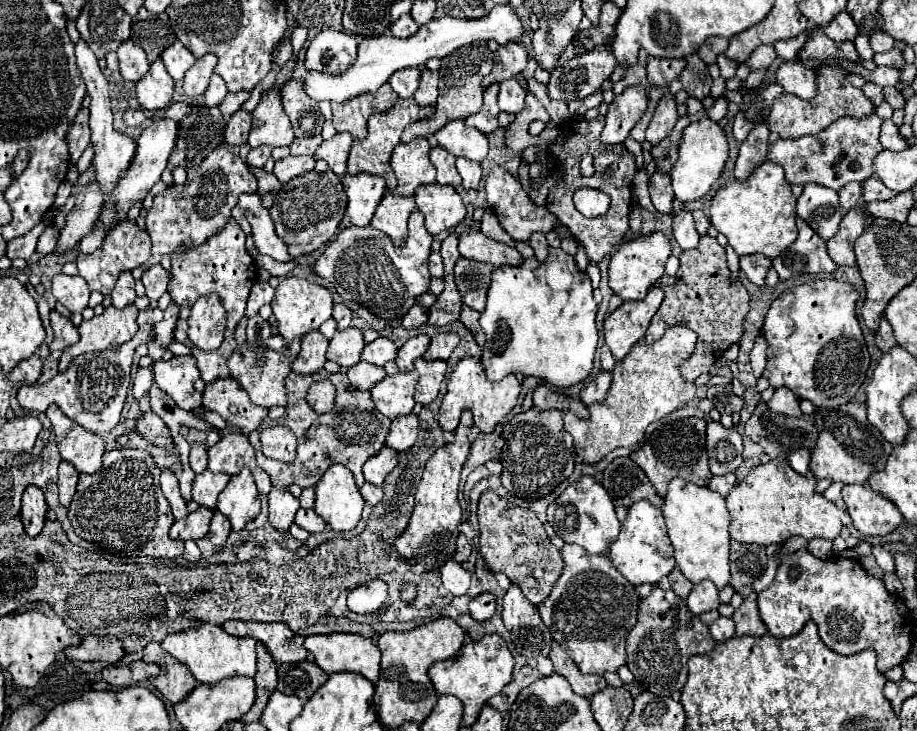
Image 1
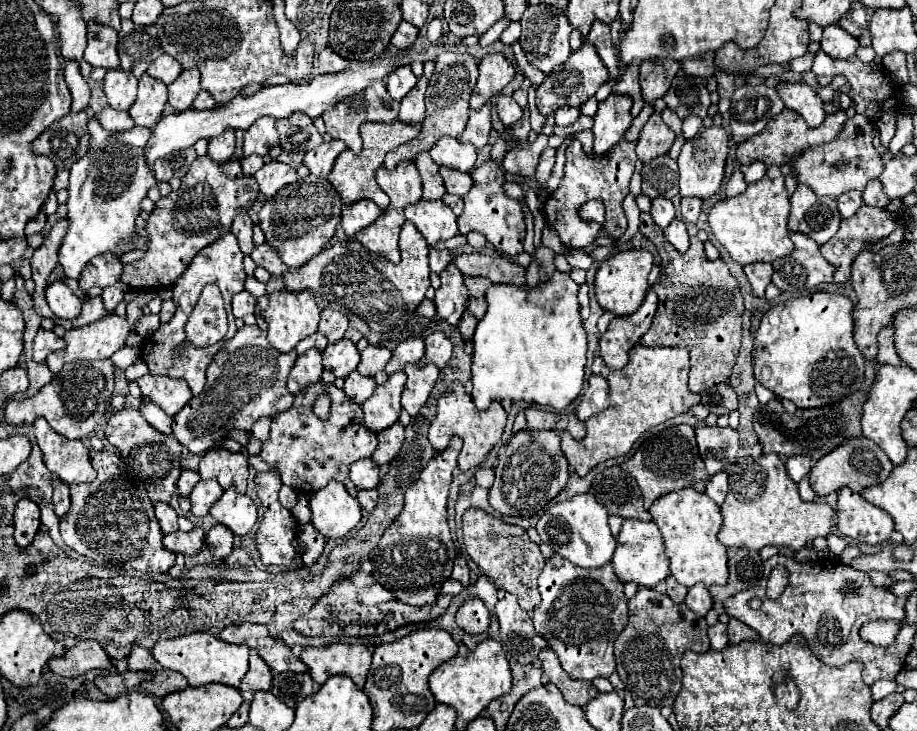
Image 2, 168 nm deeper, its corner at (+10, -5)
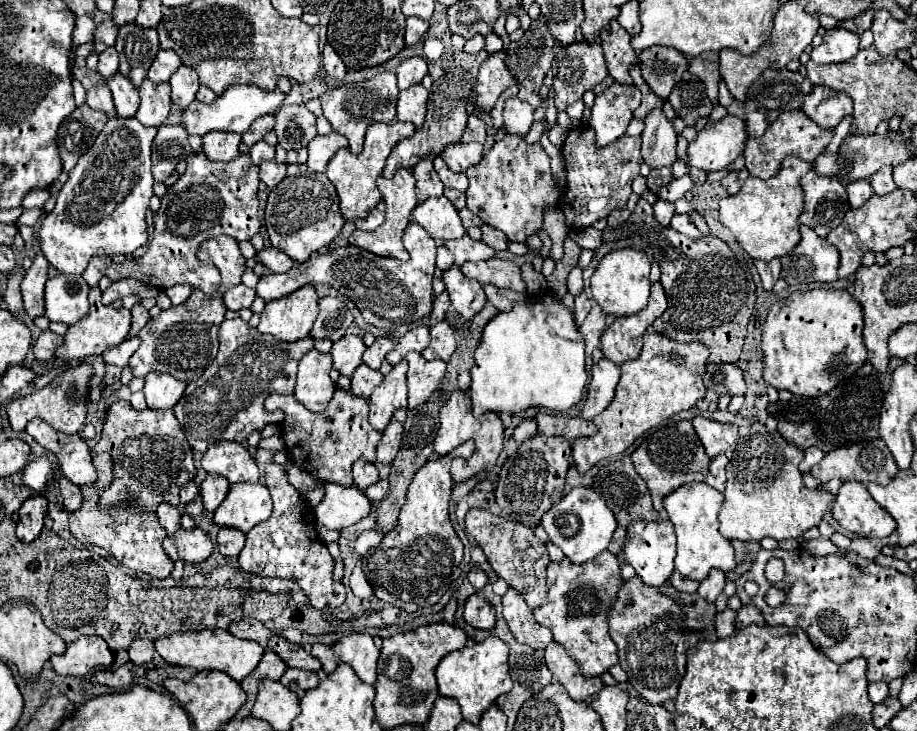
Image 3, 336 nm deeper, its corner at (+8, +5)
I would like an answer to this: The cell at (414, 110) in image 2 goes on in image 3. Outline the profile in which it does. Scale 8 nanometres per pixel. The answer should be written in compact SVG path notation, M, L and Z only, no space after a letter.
M416 84L414 88L402 90L398 96L398 122L412 122L416 128L422 128L426 118L426 106L428 106L428 90L422 84Z

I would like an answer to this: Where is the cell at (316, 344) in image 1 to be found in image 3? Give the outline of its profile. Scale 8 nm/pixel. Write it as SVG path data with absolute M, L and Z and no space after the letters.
M310 350L298 366L298 382L294 396L312 412L322 412L334 396L334 382L330 380L332 356Z

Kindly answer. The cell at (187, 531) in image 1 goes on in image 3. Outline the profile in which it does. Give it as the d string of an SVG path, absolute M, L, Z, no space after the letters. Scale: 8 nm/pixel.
M180 528L174 536L168 536L164 540L164 550L172 562L200 564L206 558L210 558L214 544L210 536L200 528L194 528L194 530Z

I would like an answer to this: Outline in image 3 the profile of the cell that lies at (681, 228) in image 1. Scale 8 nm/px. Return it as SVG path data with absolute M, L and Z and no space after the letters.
M674 214L670 226L672 226L674 230L686 234L688 238L700 238L700 236L702 236L702 232L700 232L692 222L690 222L690 218L688 218L686 214Z

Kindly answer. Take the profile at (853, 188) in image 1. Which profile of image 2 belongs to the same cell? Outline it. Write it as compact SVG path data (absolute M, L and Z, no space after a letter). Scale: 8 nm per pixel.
M844 192L838 200L838 210L842 214L842 218L850 218L860 206L862 206L862 194L860 192Z

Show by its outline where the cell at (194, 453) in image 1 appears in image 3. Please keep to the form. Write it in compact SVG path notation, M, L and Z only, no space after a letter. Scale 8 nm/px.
M190 482L190 484L186 484L186 488L182 488L182 492L180 492L180 504L186 506L186 504L192 502L196 496L198 496L198 486L196 486L196 482Z

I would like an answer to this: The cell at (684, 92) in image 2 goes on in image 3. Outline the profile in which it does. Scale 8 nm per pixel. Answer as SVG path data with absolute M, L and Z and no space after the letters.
M686 72L682 82L674 86L672 94L668 96L668 102L690 128L696 128L696 122L704 116L710 116L712 112L712 102L706 94L706 86L700 80L694 80L690 72Z

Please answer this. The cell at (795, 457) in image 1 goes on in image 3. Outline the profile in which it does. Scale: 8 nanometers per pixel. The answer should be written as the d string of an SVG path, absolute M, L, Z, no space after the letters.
M808 448L806 452L804 452L804 460L800 462L800 470L802 472L808 472L814 464L818 464L820 460L824 458L824 452L820 450L820 448Z

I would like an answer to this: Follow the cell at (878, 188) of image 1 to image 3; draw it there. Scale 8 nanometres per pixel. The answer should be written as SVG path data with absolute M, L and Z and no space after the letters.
M880 168L880 170L870 178L870 182L872 182L874 192L876 192L876 194L882 194L882 196L896 190L896 184L894 184L894 180L892 180L892 168Z

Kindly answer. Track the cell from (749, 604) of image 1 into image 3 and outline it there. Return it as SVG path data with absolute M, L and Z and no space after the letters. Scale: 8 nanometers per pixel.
M744 604L740 610L738 610L738 616L736 616L736 630L742 630L750 624L758 624L758 626L764 626L764 618L762 618L762 612L754 606L754 604Z

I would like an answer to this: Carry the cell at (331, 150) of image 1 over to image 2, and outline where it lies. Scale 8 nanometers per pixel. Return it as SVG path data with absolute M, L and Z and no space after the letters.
M330 140L330 142L322 142L320 146L312 148L310 152L306 152L304 156L304 164L310 168L312 174L320 174L320 176L328 176L338 154L346 148L346 144L342 140Z

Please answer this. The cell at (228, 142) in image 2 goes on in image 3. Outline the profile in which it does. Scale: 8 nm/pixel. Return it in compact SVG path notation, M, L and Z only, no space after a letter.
M210 132L202 138L204 154L214 162L230 162L238 156L240 134L236 132Z

